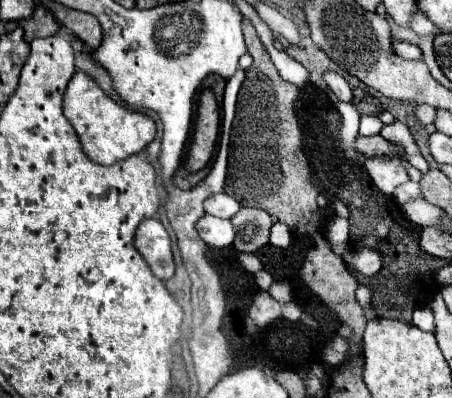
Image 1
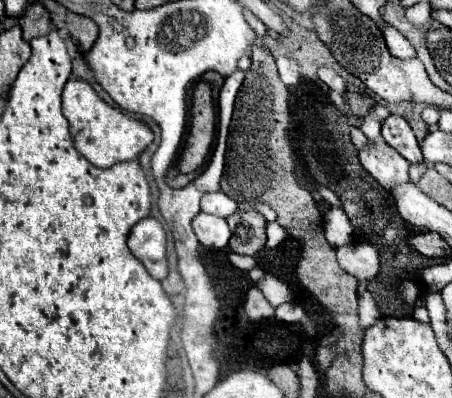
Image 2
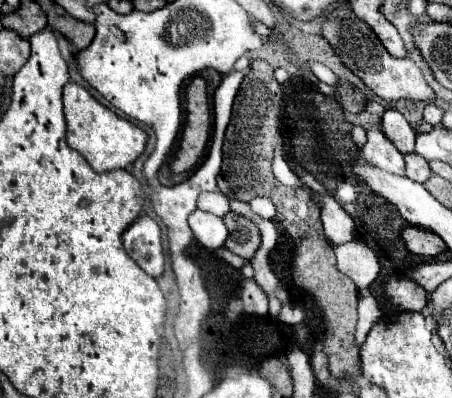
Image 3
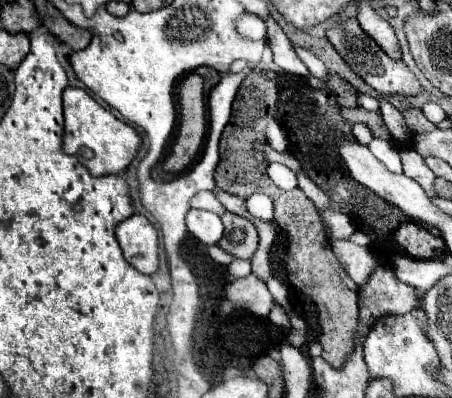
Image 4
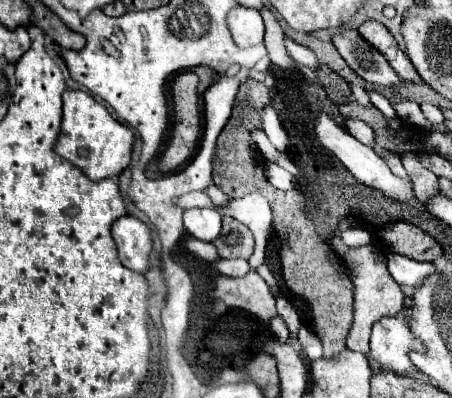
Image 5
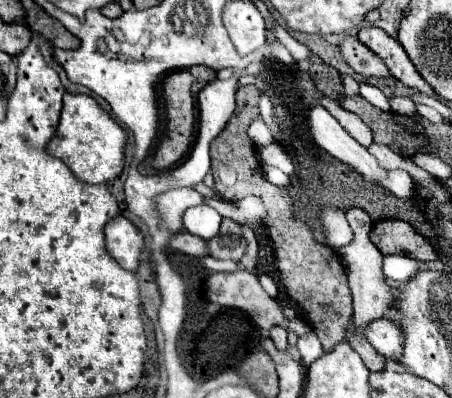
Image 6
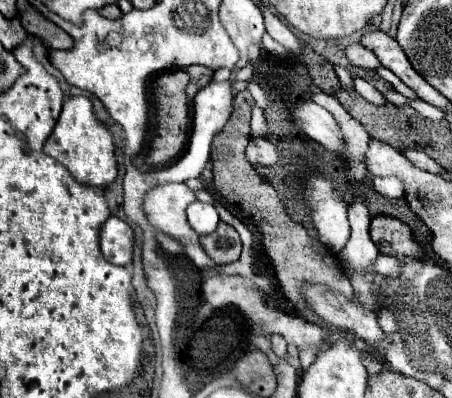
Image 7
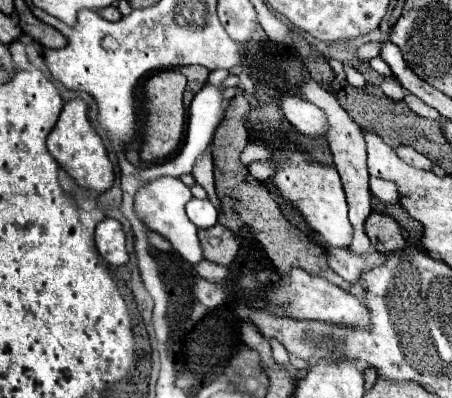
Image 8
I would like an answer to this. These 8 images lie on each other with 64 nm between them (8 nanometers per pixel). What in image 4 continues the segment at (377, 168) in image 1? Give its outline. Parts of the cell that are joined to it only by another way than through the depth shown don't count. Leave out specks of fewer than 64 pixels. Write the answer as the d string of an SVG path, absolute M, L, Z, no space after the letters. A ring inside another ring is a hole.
M372 138L368 144L368 150L394 174L402 174L402 160L400 160L400 150L394 144L388 144L380 138Z

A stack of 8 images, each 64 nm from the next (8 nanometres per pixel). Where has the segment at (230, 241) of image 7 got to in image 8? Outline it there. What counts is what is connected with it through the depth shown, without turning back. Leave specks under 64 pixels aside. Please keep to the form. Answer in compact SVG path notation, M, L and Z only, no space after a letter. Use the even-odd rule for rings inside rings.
M216 224L216 228L210 228L210 230L200 230L198 238L204 248L206 260L216 262L216 264L226 264L226 266L236 262L236 256L240 250L240 240L224 224Z

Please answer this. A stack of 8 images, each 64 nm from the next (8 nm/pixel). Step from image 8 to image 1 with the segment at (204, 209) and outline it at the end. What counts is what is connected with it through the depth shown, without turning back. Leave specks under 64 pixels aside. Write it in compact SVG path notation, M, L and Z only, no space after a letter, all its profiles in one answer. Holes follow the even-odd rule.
M204 214L200 218L200 222L196 224L196 230L210 248L228 248L234 244L234 238L236 238L236 228L232 226L230 220L216 218L210 214Z

